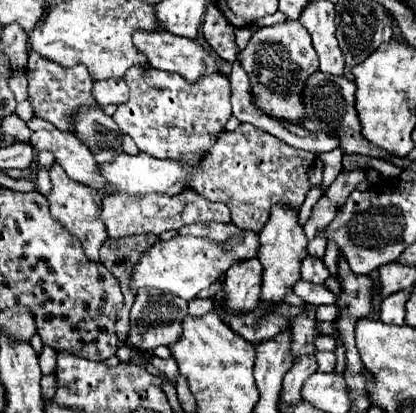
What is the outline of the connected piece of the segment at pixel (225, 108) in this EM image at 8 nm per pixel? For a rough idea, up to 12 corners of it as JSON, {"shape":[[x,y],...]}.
{"shape":[[132,67],[112,119],[138,149],[200,165],[232,117],[228,79]]}

